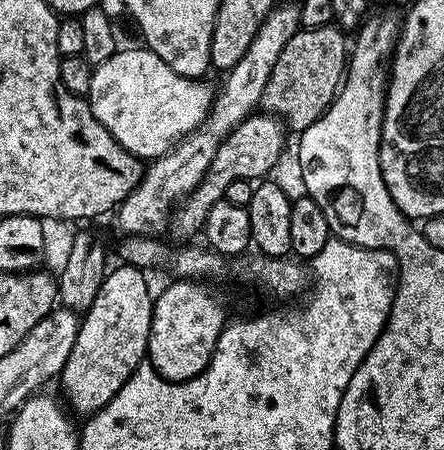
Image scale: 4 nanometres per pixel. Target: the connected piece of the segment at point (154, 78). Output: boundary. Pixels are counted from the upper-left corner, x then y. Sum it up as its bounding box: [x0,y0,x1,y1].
[86,48,214,161]

